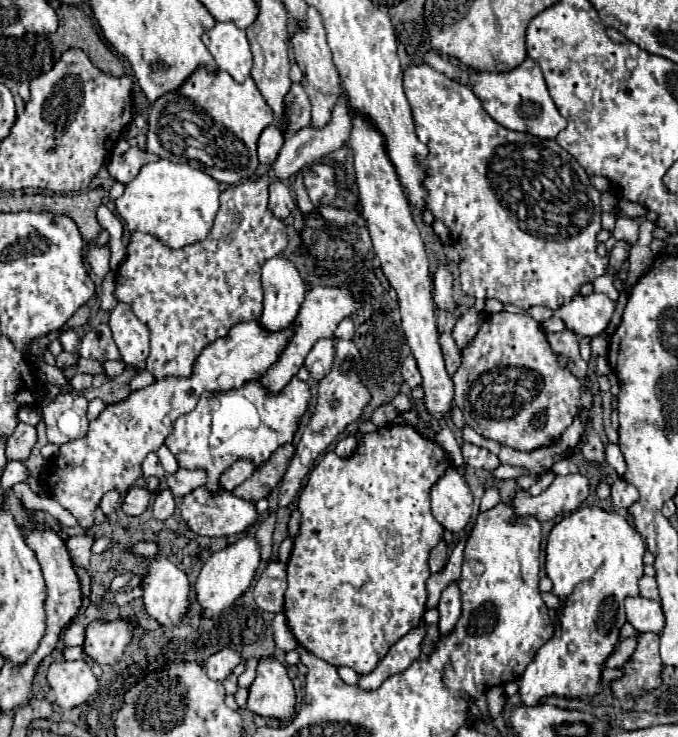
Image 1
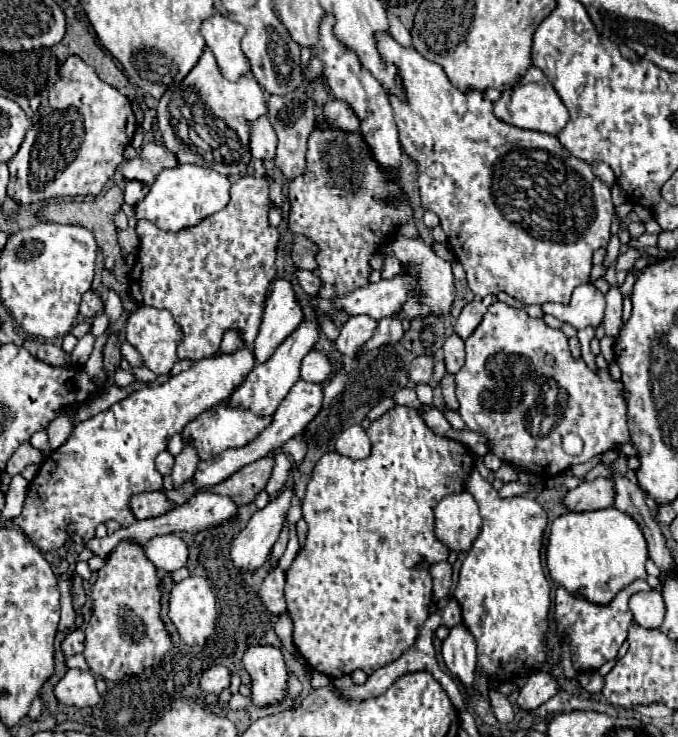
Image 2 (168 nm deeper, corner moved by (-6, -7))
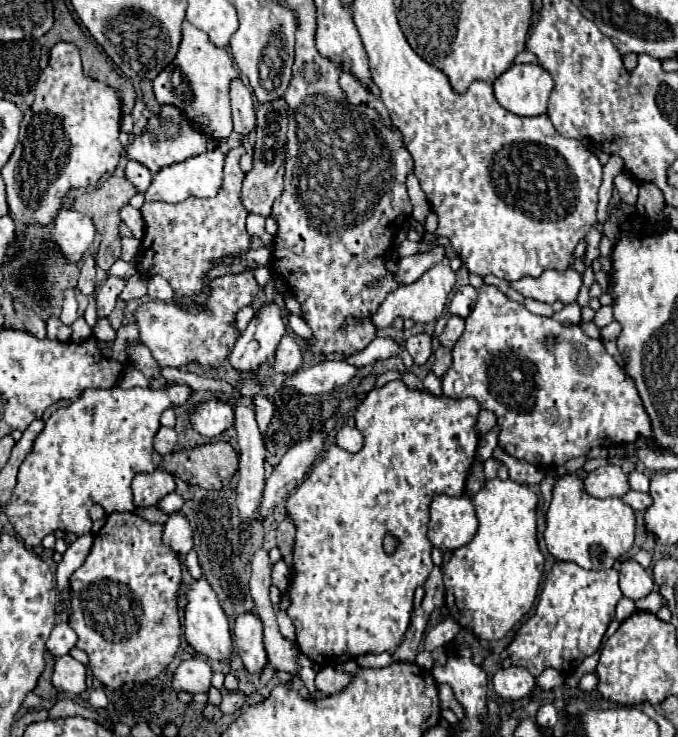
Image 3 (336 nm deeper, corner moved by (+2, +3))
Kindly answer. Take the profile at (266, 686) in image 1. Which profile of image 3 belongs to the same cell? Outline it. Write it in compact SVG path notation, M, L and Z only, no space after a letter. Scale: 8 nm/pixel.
M242 613L236 617L234 623L234 647L238 657L244 661L244 667L250 673L260 673L268 659L264 653L262 641L262 625L256 613Z

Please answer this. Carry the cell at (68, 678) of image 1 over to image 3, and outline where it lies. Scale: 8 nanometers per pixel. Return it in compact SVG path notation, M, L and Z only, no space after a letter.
M70 655L58 657L54 665L54 677L52 683L58 691L68 693L82 693L86 689L86 667L72 659Z

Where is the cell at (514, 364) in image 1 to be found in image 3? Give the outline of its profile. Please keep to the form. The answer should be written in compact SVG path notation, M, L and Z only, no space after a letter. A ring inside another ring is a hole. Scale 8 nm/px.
M482 285L478 289L478 301L476 301L476 307L472 309L472 313L466 317L466 329L464 333L460 335L460 339L456 341L454 345L454 361L452 361L452 367L448 369L448 373L442 377L442 391L444 395L452 397L452 399L462 399L462 397L474 397L478 399L480 407L482 409L488 409L488 411L494 411L496 417L498 417L498 433L500 433L500 447L516 457L516 459L522 459L522 461L528 461L540 469L550 469L550 467L558 467L558 465L564 465L568 459L572 457L580 457L580 455L588 455L588 451L592 447L612 447L612 441L614 441L614 447L620 447L620 445L626 445L626 443L634 443L636 439L646 439L652 435L652 425L650 425L650 417L642 405L642 399L638 395L638 389L632 381L632 377L626 375L626 371L614 361L614 357L606 351L602 339L590 339L582 329L580 325L562 325L558 323L556 319L552 317L540 317L540 315L534 315L530 313L522 303L516 303L512 299L508 299L500 289L496 287L490 287L490 285ZM546 337L554 337L554 345L546 345L544 339Z

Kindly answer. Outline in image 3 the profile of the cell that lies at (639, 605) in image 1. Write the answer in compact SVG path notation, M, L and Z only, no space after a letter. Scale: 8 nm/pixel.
M634 559L620 561L618 573L620 573L620 589L632 601L638 601L652 591L652 585L654 585L652 575L648 573L648 569L644 569Z

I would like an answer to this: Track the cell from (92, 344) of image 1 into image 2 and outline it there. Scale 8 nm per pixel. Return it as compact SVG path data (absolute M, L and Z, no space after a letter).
M122 343L122 345L120 345L120 353L122 353L122 359L126 359L132 367L142 365L142 363L140 363L140 353L138 353L130 343Z

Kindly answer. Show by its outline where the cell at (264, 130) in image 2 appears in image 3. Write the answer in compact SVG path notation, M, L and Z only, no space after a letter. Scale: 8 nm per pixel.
M234 79L230 83L230 103L232 103L232 123L234 131L240 135L248 135L256 127L254 113L254 97L252 89L244 85L242 79Z

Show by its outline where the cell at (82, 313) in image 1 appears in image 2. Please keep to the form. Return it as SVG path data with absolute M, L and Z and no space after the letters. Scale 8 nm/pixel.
M88 291L80 303L80 315L84 319L92 319L96 317L98 313L102 311L102 299L94 293L94 291Z

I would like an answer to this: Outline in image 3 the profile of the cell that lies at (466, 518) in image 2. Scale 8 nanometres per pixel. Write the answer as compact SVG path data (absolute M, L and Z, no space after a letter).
M438 495L430 505L428 539L440 551L454 551L472 541L478 519L472 501L462 497Z

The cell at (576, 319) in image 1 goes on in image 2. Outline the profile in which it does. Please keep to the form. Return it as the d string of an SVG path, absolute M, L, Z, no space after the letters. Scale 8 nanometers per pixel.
M586 283L584 287L576 287L568 305L544 303L542 309L544 313L554 315L562 323L570 323L578 331L584 327L596 329L598 325L602 325L606 299L592 283Z

